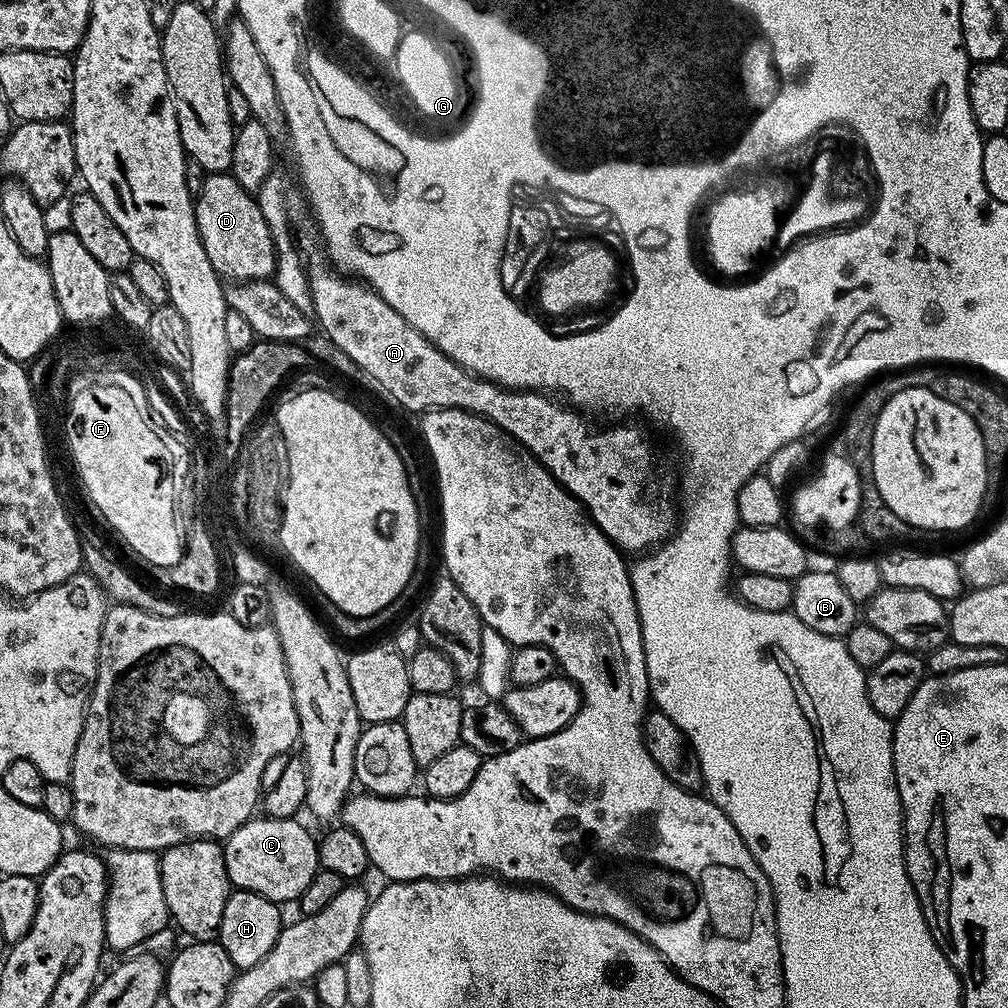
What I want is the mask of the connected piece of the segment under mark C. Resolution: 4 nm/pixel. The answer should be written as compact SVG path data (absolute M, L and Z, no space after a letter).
M253 818L238 826L238 830L234 830L234 834L230 834L222 844L229 885L236 890L257 892L259 896L265 896L267 900L273 900L281 906L287 905L287 900L299 901L302 890L310 886L310 878L314 878L314 874L320 868L320 859L316 849L317 837L315 835L312 837L298 821L296 818L290 820Z

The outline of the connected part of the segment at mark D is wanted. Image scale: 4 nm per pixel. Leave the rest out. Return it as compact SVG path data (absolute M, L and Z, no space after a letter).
M213 172L205 175L202 190L194 198L196 225L202 246L206 250L206 258L210 258L210 266L220 277L228 282L241 280L266 280L276 275L276 243L272 237L270 226L260 209L260 201L253 193L247 192L228 172Z

